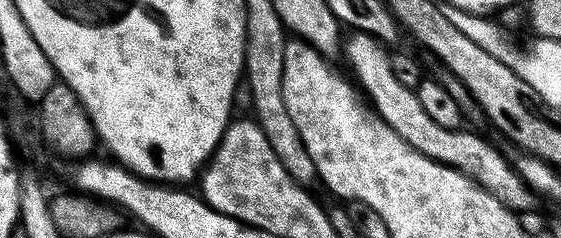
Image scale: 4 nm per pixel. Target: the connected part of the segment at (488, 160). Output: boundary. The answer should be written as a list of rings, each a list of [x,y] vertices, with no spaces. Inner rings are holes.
[[[354,30],[349,35],[350,37],[348,35],[345,37],[344,49],[346,48],[346,60],[350,63],[351,70],[354,71],[353,79],[360,88],[362,86],[361,91],[369,98],[382,121],[392,126],[392,130],[396,130],[396,134],[400,134],[404,142],[413,145],[426,156],[473,177],[478,184],[489,189],[494,196],[500,198],[510,208],[529,209],[535,203],[533,202],[536,199],[534,189],[526,185],[512,160],[509,160],[492,141],[485,140],[484,137],[477,136],[474,132],[466,132],[467,130],[462,128],[440,126],[440,122],[435,122],[424,111],[424,106],[420,106],[417,91],[404,86],[404,83],[396,78],[387,45],[366,32]]]

